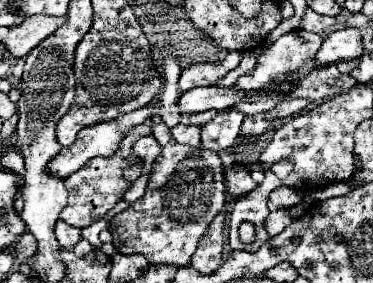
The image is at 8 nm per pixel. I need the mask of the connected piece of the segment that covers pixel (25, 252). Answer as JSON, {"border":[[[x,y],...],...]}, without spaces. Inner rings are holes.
{"border":[[[24,233],[20,239],[18,239],[18,243],[16,243],[16,257],[18,257],[18,261],[20,263],[26,263],[26,261],[30,261],[34,255],[38,253],[37,242],[30,233]]]}

